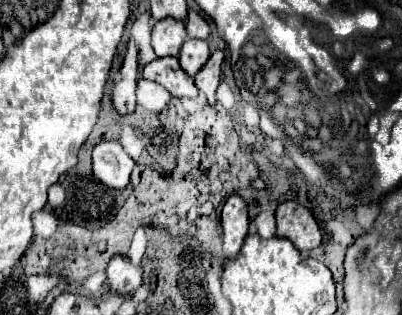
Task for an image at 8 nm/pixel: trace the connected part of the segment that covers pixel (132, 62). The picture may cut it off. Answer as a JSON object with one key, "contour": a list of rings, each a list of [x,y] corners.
{"contour":[[[134,40],[128,42],[128,54],[124,58],[124,64],[120,68],[120,80],[114,84],[112,90],[112,102],[114,108],[124,116],[132,114],[136,108],[136,84],[138,84],[138,48]]]}

